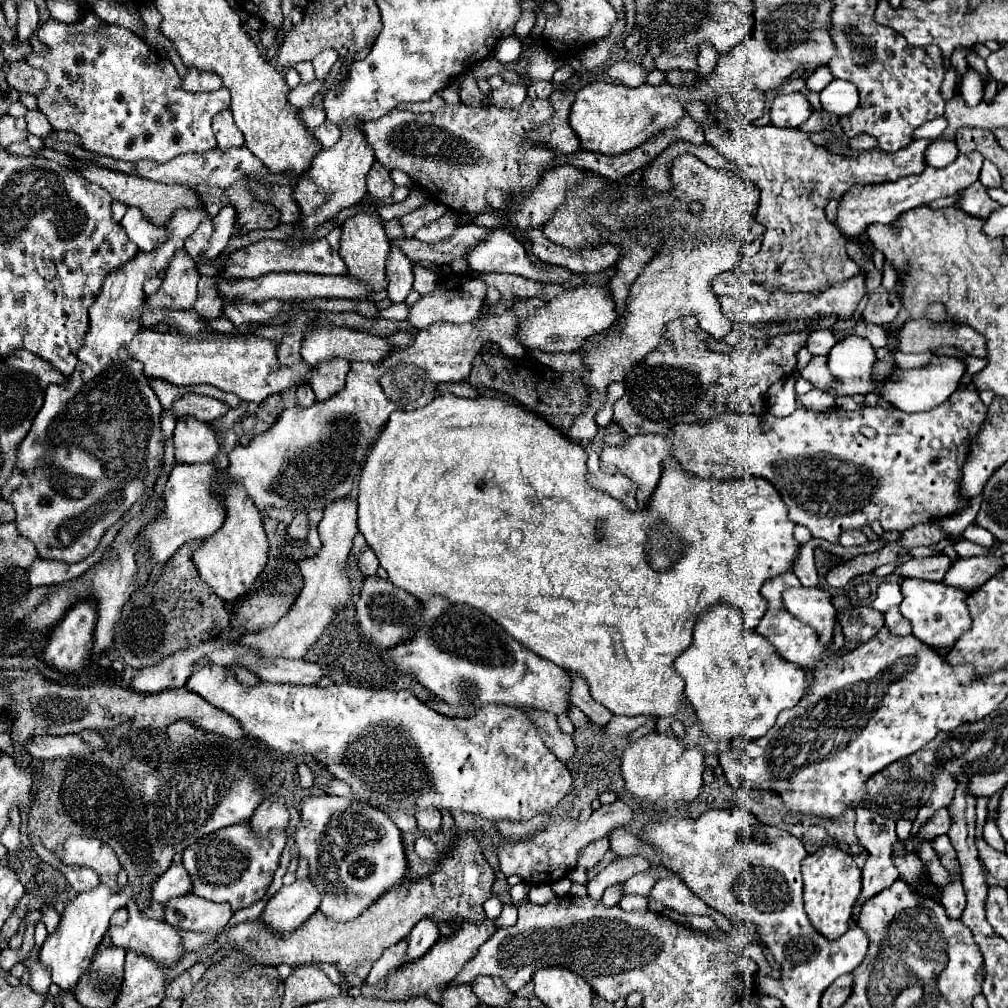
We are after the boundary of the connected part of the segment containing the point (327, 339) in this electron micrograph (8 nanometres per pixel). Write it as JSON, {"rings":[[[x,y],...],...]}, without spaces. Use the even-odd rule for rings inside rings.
{"rings":[[[320,328],[308,334],[302,342],[302,358],[310,366],[318,366],[332,358],[346,358],[348,362],[378,362],[388,356],[390,350],[392,346],[386,338],[350,328]]]}

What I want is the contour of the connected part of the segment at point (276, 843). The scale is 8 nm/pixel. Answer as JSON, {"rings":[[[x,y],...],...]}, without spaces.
{"rings":[[[248,822],[226,826],[208,834],[188,846],[184,854],[184,868],[192,876],[194,894],[212,902],[228,902],[232,910],[240,910],[260,900],[272,882],[280,864],[280,854],[286,844],[286,832],[274,830],[268,836],[254,834]]]}

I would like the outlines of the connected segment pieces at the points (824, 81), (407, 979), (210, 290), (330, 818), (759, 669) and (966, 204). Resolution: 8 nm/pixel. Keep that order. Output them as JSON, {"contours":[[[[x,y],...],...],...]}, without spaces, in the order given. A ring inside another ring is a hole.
{"contours":[[[[822,66],[820,70],[812,72],[812,76],[806,80],[806,86],[808,86],[810,92],[818,92],[820,94],[828,86],[828,82],[832,82],[832,74],[830,74],[830,70],[826,66]]],[[[484,918],[482,922],[478,924],[464,924],[452,938],[440,938],[432,950],[428,954],[424,954],[424,958],[418,958],[416,962],[408,962],[408,966],[400,966],[396,968],[388,980],[386,980],[386,986],[388,990],[392,990],[396,996],[426,996],[426,992],[432,988],[432,986],[442,986],[442,984],[448,984],[452,982],[460,970],[464,968],[466,962],[470,962],[478,948],[498,930],[496,926],[496,920],[490,920],[490,918]]],[[[202,276],[198,280],[198,300],[194,304],[194,310],[204,320],[216,320],[222,314],[222,306],[224,302],[216,290],[216,278]]],[[[328,794],[306,796],[300,806],[294,844],[300,858],[308,862],[312,884],[322,894],[318,910],[334,922],[360,916],[376,898],[408,876],[400,828],[382,810],[364,802]]],[[[726,604],[712,606],[710,610],[698,616],[694,624],[694,640],[690,648],[684,650],[684,654],[676,658],[674,668],[686,682],[684,694],[688,702],[694,706],[704,734],[712,740],[724,740],[724,738],[730,740],[738,736],[754,740],[754,738],[764,736],[774,726],[782,710],[794,708],[800,702],[808,686],[804,670],[798,664],[784,660],[776,652],[776,648],[766,638],[762,638],[758,632],[744,634],[740,610],[726,606]]],[[[980,182],[968,186],[968,190],[962,190],[962,196],[956,202],[956,206],[962,208],[964,212],[968,212],[972,216],[978,216],[978,218],[984,218],[984,220],[988,218],[988,214],[992,210],[998,208],[998,204],[988,198],[986,188]]]]}

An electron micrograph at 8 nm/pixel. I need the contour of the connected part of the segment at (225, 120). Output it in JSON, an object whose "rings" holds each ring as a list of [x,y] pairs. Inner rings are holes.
{"rings":[[[222,110],[220,114],[216,114],[216,118],[212,122],[212,128],[214,128],[220,150],[244,144],[244,134],[234,124],[234,118],[232,118],[230,110]]]}

